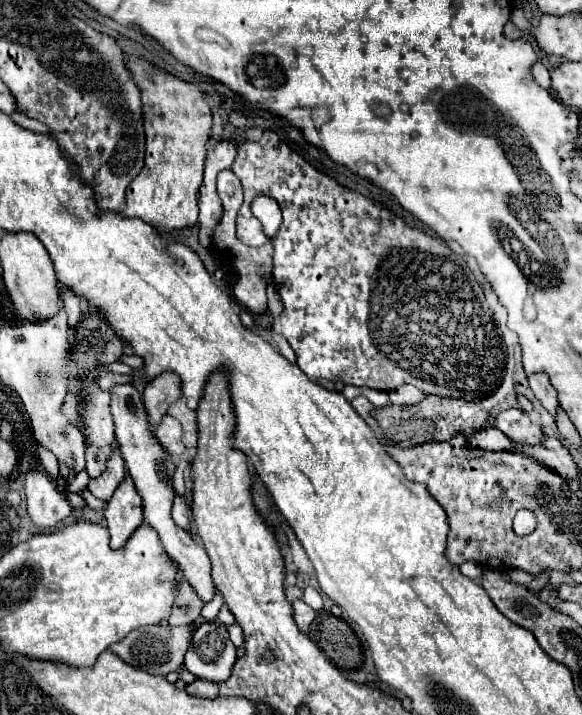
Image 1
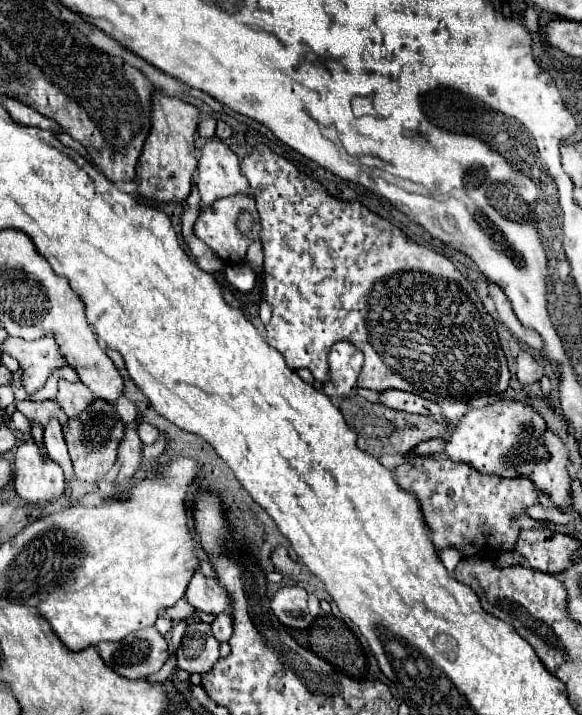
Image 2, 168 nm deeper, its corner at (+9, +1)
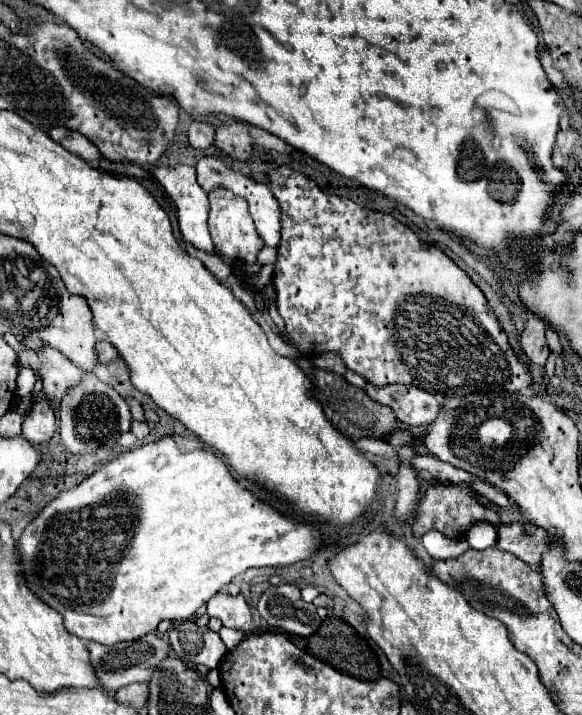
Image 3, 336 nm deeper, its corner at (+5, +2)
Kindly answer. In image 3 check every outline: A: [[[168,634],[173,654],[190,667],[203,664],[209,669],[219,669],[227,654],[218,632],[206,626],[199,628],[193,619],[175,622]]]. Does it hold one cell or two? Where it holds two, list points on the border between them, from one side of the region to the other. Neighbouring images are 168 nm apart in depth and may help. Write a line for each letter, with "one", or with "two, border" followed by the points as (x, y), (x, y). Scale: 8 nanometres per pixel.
A: one

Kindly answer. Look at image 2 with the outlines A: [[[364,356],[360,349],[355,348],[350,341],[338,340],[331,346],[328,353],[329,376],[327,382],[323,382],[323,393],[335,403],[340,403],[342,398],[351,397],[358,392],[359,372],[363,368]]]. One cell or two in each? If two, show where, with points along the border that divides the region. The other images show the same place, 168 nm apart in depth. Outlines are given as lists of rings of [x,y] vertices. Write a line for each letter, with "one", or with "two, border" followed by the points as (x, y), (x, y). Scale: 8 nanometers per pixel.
A: one

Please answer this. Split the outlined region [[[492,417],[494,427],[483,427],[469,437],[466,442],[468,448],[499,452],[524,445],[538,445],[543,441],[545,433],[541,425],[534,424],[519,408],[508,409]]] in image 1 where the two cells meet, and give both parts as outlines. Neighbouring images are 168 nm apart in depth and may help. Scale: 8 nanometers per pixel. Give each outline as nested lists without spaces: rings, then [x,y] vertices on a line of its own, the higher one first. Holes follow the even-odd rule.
[[[519,408],[508,409],[492,417],[494,427],[508,436],[516,447],[538,445],[543,441],[545,433],[541,425],[534,424]]]
[[[483,427],[482,430],[476,432],[466,442],[468,448],[482,448],[482,450],[490,450],[491,452],[499,452],[500,450],[515,450],[516,446],[511,442],[501,430],[495,427]]]

